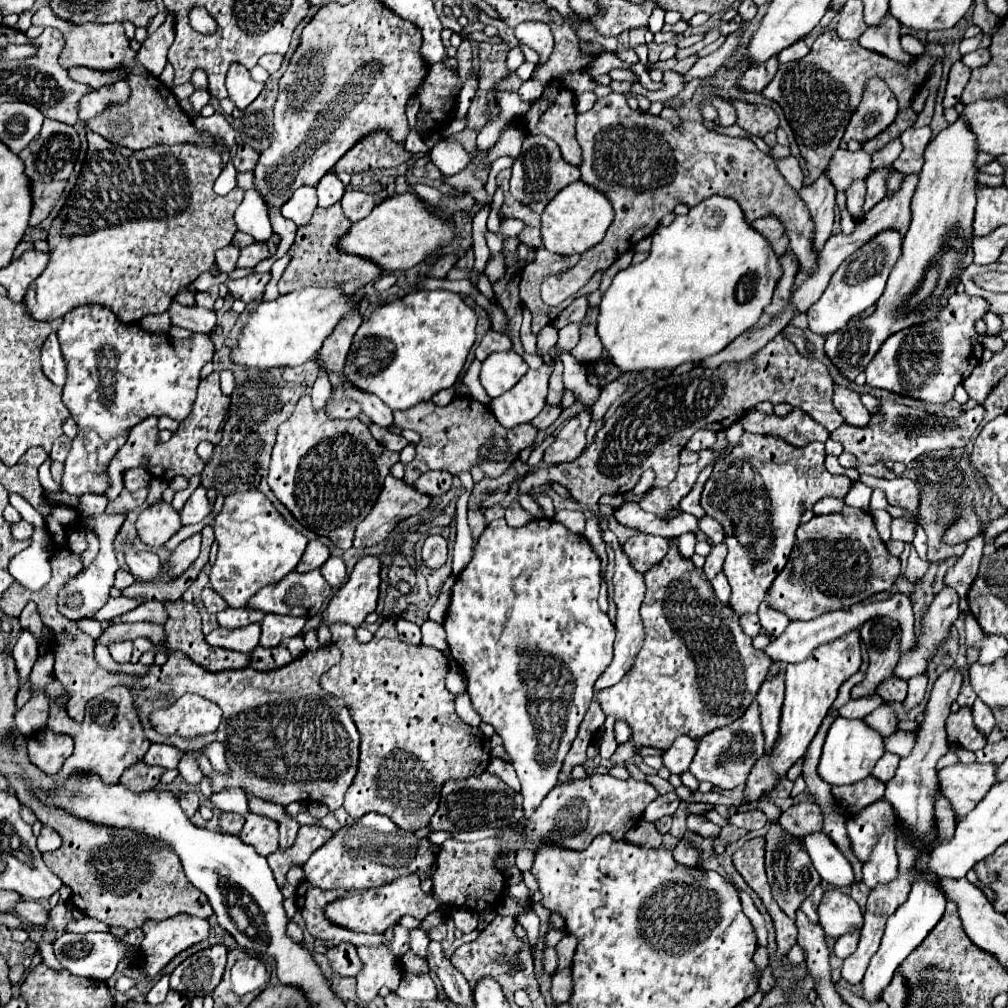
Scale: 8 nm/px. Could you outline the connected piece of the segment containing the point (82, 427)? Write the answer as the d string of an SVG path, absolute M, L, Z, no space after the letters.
M104 305L74 307L64 315L64 323L58 331L60 349L66 361L64 405L78 423L78 435L72 441L72 449L66 457L66 469L62 475L62 489L70 495L96 493L106 495L110 481L106 469L118 449L126 443L130 429L150 415L168 415L174 421L186 419L192 411L196 389L200 383L200 369L212 361L214 343L210 335L192 335L192 339L174 339L166 333L148 333L136 323L120 323L120 319Z

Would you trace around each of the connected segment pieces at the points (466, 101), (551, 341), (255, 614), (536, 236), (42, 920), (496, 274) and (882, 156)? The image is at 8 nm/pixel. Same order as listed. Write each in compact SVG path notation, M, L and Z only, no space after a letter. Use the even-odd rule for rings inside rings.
M474 69L470 71L470 77L468 81L464 83L460 95L458 95L458 101L456 101L456 117L464 117L468 113L468 107L476 95L476 89L478 89L478 77L474 73Z
M546 325L546 327L544 327L540 333L538 333L536 347L538 347L538 351L540 351L540 357L542 357L545 363L552 364L550 349L556 345L556 339L558 339L558 331L556 331L552 325Z
M246 607L242 609L226 609L222 613L218 613L218 625L226 627L226 629L238 629L238 627L246 627L250 623L260 623L262 621L262 611L246 611Z
M524 227L520 233L518 233L518 239L524 243L524 245L540 245L540 231L536 227Z
M18 901L16 905L14 905L14 913L16 915L20 915L22 919L26 919L28 923L32 923L32 925L46 925L46 921L48 921L48 913L46 913L46 909L40 905L40 903L36 903L36 901Z
M496 253L496 255L490 255L488 263L486 263L485 274L491 283L496 282L501 279L506 272L506 253Z
M899 138L889 142L884 148L872 154L871 172L880 167L891 165L902 152L902 144Z

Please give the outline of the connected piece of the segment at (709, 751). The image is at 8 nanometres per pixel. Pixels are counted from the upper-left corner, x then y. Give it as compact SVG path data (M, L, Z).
M754 701L746 715L718 731L712 731L710 735L704 735L698 741L698 751L690 763L690 773L698 781L708 781L718 789L734 789L746 783L752 765L756 759L764 753L764 735L760 727L760 715L758 715L758 703Z

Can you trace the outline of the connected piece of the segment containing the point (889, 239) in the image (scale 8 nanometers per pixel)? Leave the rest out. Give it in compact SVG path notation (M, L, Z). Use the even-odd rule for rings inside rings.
M882 231L872 241L862 245L856 253L852 253L832 275L826 291L822 297L806 311L808 315L808 329L818 335L830 335L838 329L842 329L854 315L866 311L870 305L874 305L886 285L886 279L890 275L890 267L894 267L902 247L902 235L896 231Z

